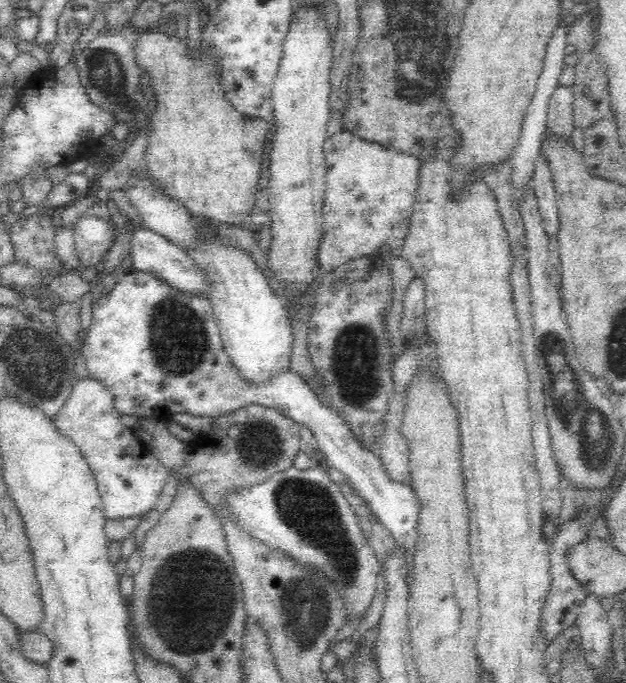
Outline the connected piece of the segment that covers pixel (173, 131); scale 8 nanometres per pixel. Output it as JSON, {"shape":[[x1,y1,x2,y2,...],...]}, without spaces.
{"shape":[[153,36,144,38,142,40,142,46,138,46,138,63,141,68,146,68,150,71,152,79,155,79,155,93,157,108,152,118,150,118,150,136,149,145,146,151,146,161,148,168,148,178,150,179,151,186,153,186,164,199,168,201,174,201,174,205,178,205,178,209,188,210,192,216,196,216,200,222,207,222,210,224,230,224,230,226,236,226,236,228,248,228,249,230,255,230,256,226,252,222,252,214,256,210,256,190,260,190,260,176,262,174,262,164,264,164,264,148,266,148,266,142,270,136,266,136,266,132,270,132,270,124,268,120,253,118,251,116,239,113,230,101,226,100,224,92,217,80,217,73,212,67,213,61,210,58,203,57,197,65,192,67,191,62,187,60,185,53,187,52,187,44,184,41,180,41,178,38,169,36]]}

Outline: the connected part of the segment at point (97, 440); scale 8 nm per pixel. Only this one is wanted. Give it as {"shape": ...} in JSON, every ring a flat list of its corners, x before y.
{"shape":[[78,379,66,399,61,416,53,423,83,454,97,482,106,518,123,518,155,510,166,486,168,469,134,436,134,428,122,422,109,387,98,379]]}

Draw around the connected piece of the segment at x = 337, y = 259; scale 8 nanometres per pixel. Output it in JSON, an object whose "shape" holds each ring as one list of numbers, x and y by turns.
{"shape":[[350,131,336,133,326,138,322,146,324,158,324,192,320,215,322,224,316,238,316,263,328,272,344,260,355,259,360,254,376,252,382,243,389,245,392,253,400,251,410,223,415,194,418,192,421,163,408,154,391,153,373,142,364,140]]}

